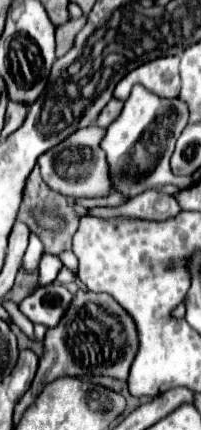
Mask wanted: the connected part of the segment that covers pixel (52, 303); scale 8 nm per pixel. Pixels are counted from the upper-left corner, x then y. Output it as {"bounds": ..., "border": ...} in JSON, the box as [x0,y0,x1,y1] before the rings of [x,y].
{"bounds":[19,284,73,328],"border":[[[49,284],[37,288],[29,294],[21,304],[19,310],[33,322],[43,324],[47,328],[55,328],[59,320],[65,316],[67,308],[71,306],[73,294],[63,284]]]}

